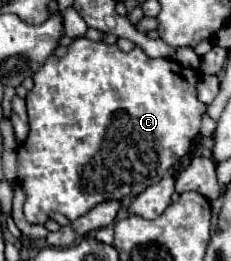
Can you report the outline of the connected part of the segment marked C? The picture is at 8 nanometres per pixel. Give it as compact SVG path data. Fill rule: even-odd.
M75 38L67 46L65 56L51 56L47 62L33 74L33 90L27 94L27 112L29 112L29 136L25 144L17 150L17 178L19 186L25 192L25 218L31 224L45 224L49 220L51 212L59 212L69 220L75 220L83 214L87 214L93 206L105 202L105 200L121 200L123 196L137 196L151 184L159 182L167 170L177 166L181 160L185 160L191 154L193 138L199 134L201 118L205 114L205 104L197 100L197 84L199 84L199 72L191 70L187 66L181 66L177 60L169 58L151 58L143 52L143 48L135 46L131 52L121 52L117 46L107 46L101 42L91 42L87 38Z

